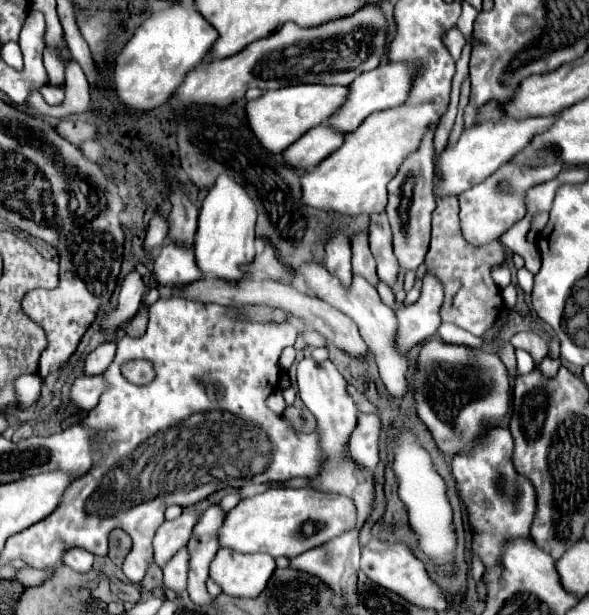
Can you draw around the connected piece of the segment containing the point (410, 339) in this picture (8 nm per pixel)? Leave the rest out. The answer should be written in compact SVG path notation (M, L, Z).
M434 274L424 276L424 286L418 302L400 306L396 310L398 334L396 344L400 350L410 350L414 344L434 336L442 324L440 308L444 302L444 286Z

